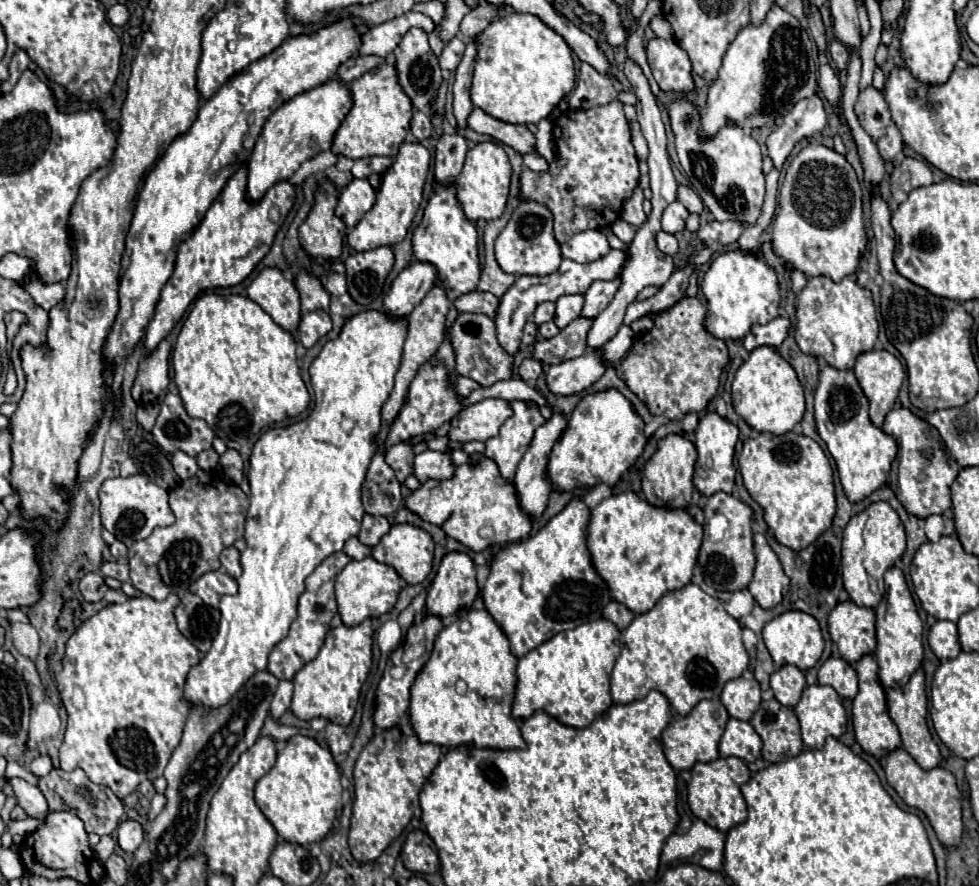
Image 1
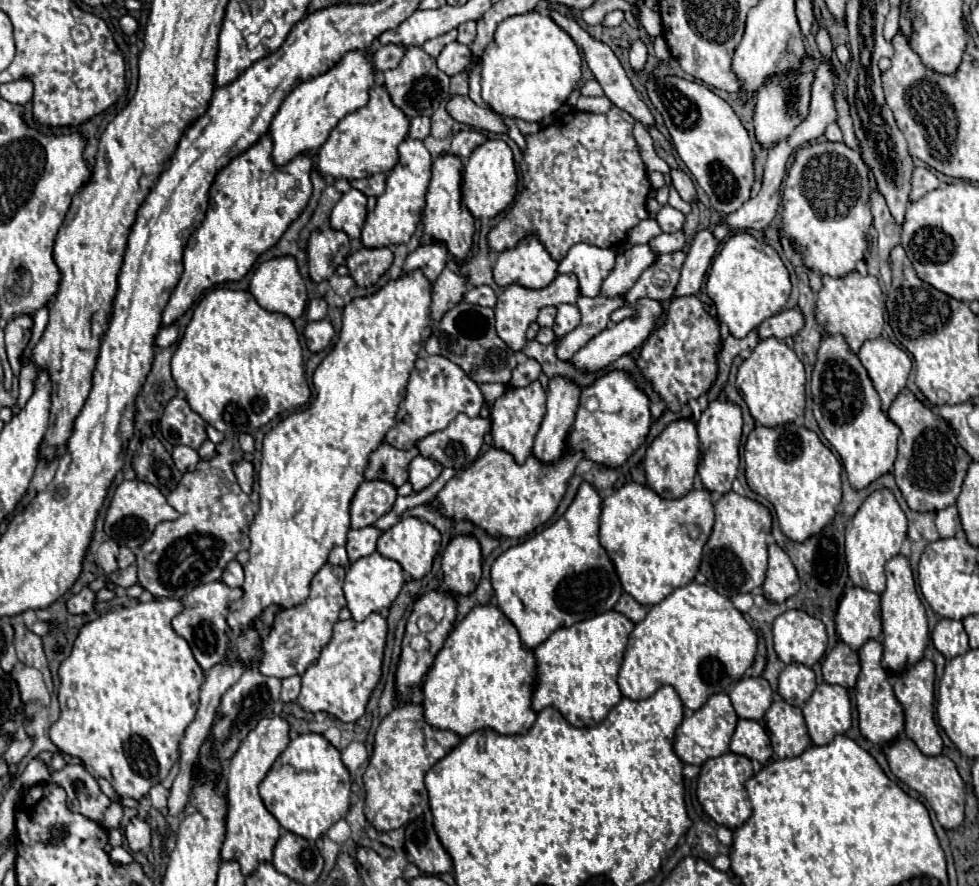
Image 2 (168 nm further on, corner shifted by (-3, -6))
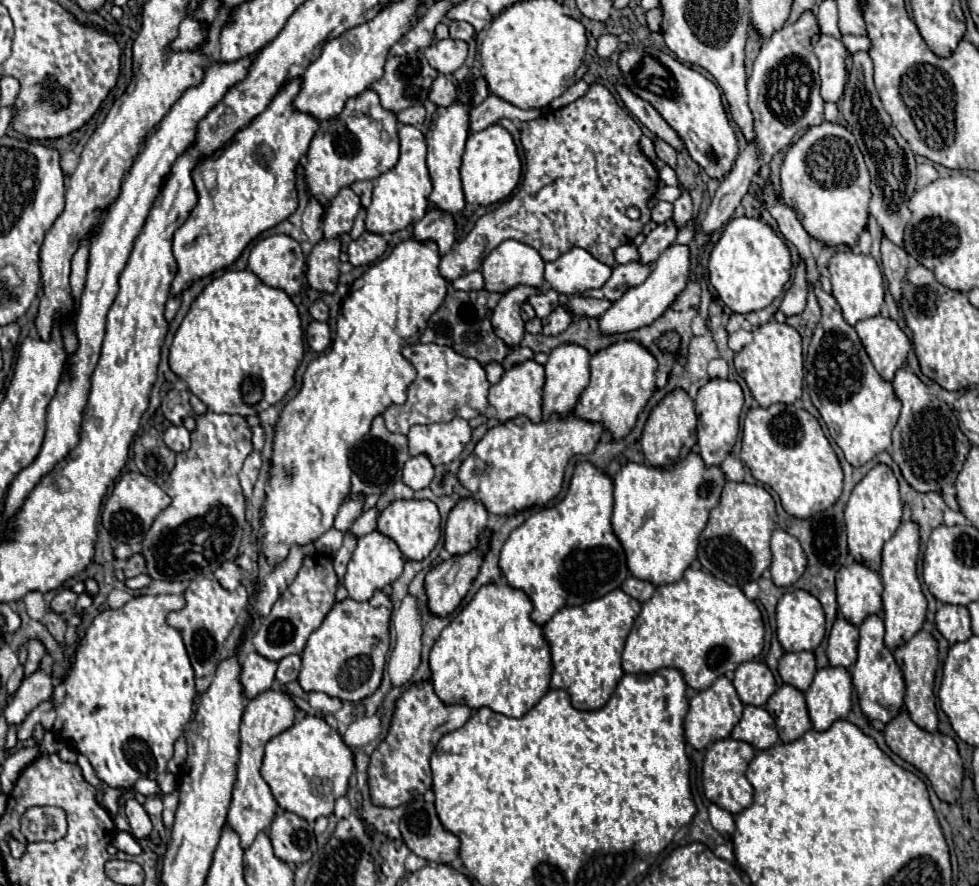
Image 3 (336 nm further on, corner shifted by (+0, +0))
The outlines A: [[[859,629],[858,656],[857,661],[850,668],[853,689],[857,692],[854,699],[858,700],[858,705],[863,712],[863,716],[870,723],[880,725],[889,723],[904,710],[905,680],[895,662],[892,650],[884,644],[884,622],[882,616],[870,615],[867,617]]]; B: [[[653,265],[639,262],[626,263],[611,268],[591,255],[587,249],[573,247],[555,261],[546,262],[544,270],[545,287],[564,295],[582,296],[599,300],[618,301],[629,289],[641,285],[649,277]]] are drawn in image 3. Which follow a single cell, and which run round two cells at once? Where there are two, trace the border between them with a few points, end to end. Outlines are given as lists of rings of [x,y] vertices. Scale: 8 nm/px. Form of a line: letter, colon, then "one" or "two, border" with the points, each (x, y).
A: one
B: two, border (612, 268), (611, 274), (603, 284), (597, 288), (590, 288), (582, 295)

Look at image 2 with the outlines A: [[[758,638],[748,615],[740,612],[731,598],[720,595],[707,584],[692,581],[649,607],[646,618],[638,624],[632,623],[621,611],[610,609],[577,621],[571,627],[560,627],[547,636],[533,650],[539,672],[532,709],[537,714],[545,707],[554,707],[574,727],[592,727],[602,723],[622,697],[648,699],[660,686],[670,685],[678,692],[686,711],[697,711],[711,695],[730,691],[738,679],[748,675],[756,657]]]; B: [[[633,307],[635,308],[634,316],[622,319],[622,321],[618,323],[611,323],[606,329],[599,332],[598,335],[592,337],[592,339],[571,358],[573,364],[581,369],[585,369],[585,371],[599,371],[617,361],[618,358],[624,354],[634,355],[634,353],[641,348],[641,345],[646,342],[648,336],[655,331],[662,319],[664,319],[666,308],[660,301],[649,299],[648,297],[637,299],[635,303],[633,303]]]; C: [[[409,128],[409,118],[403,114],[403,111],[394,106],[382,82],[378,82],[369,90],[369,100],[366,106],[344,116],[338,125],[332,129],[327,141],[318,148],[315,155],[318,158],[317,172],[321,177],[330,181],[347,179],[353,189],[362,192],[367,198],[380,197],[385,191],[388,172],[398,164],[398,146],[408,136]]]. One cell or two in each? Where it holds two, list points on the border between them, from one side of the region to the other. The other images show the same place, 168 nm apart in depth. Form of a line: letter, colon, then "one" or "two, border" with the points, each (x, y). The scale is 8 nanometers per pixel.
A: two, border (635, 624), (627, 637), (616, 678), (617, 685), (623, 696)
B: one
C: two, border (386, 174), (384, 172), (376, 172), (369, 176), (349, 181)

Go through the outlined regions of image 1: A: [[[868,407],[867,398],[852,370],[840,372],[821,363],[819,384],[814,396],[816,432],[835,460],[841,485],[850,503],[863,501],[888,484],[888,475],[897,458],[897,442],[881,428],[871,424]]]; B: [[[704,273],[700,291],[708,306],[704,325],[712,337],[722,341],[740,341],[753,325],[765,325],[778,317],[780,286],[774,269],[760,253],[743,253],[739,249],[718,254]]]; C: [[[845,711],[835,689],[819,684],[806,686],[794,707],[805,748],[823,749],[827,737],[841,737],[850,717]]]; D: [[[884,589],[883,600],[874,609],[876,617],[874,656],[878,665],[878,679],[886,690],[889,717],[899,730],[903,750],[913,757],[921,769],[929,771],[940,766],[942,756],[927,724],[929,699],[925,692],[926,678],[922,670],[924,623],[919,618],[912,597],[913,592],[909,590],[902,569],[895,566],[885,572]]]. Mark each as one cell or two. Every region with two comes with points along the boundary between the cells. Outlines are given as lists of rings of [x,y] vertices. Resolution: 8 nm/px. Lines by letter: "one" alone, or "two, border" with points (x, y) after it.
A: one
B: one
C: one
D: two, border (921, 668), (902, 686), (886, 690)

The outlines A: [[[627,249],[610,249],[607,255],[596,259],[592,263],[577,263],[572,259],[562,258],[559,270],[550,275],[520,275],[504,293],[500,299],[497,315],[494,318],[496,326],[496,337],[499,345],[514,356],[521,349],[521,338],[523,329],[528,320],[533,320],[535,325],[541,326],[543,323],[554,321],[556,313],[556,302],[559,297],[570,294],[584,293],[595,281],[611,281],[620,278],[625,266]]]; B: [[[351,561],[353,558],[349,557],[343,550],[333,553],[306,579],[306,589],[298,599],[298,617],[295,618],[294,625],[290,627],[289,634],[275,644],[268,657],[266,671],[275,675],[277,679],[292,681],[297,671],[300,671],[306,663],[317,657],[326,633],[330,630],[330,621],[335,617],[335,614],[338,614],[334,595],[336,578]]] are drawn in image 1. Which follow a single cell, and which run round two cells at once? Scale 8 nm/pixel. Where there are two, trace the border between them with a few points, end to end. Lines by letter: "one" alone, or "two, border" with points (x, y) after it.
A: two, border (555, 302), (550, 300), (541, 302), (532, 312), (531, 318)
B: one

